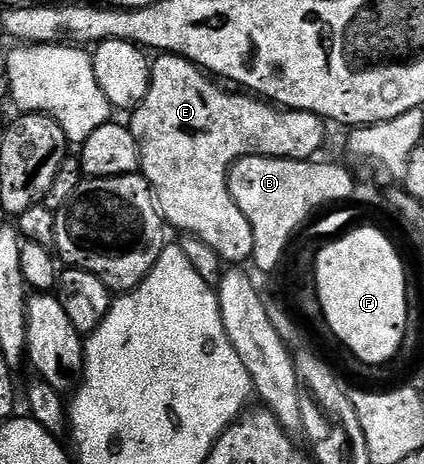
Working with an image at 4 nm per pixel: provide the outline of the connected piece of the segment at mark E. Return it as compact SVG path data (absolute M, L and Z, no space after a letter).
M160 55L151 62L151 81L149 90L146 91L145 99L140 105L131 110L130 128L134 139L140 145L140 173L147 179L149 186L154 190L156 204L160 210L160 216L164 218L169 226L181 229L181 234L189 237L197 237L206 247L214 247L218 251L221 262L224 263L244 263L251 258L254 251L254 231L250 231L250 223L242 215L242 211L237 205L232 203L232 196L228 190L228 171L236 162L244 157L284 157L288 161L306 161L317 156L316 153L324 145L324 128L326 122L324 118L313 113L303 113L300 109L283 109L256 95L245 95L240 91L227 93L224 89L219 89L217 82L209 74L205 73L199 65L193 65L184 57L174 57L171 55Z

